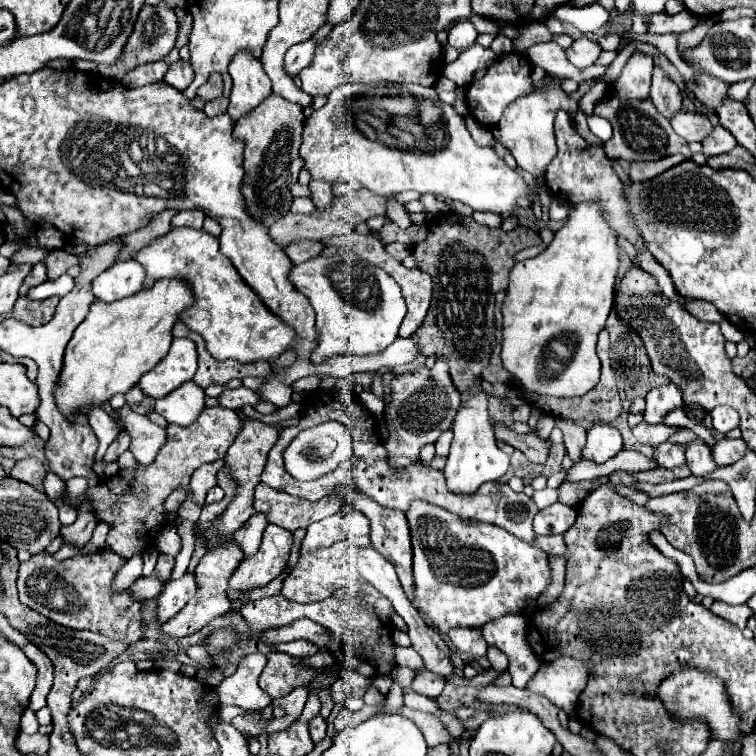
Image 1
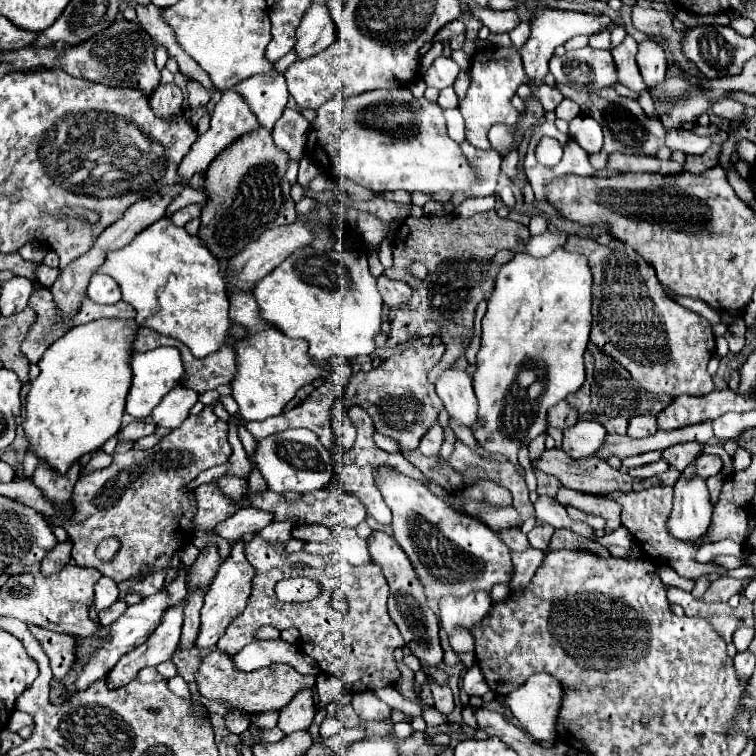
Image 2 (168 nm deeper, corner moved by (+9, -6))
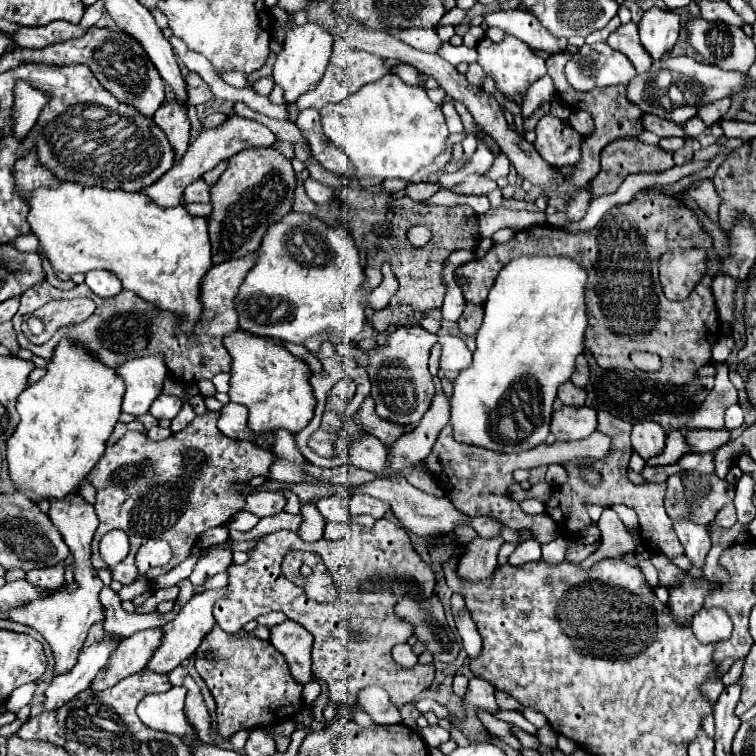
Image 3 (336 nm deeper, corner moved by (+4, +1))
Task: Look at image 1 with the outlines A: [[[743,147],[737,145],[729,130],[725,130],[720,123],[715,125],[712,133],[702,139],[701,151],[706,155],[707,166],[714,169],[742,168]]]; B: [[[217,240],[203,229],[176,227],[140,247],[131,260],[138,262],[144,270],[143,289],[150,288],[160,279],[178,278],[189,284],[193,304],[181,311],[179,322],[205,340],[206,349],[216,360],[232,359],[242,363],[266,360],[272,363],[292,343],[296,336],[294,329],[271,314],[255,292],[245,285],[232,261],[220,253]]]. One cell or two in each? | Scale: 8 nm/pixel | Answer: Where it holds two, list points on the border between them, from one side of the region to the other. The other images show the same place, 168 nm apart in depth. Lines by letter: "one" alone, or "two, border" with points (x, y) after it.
A: two, border (737, 145), (726, 153), (707, 157)
B: one

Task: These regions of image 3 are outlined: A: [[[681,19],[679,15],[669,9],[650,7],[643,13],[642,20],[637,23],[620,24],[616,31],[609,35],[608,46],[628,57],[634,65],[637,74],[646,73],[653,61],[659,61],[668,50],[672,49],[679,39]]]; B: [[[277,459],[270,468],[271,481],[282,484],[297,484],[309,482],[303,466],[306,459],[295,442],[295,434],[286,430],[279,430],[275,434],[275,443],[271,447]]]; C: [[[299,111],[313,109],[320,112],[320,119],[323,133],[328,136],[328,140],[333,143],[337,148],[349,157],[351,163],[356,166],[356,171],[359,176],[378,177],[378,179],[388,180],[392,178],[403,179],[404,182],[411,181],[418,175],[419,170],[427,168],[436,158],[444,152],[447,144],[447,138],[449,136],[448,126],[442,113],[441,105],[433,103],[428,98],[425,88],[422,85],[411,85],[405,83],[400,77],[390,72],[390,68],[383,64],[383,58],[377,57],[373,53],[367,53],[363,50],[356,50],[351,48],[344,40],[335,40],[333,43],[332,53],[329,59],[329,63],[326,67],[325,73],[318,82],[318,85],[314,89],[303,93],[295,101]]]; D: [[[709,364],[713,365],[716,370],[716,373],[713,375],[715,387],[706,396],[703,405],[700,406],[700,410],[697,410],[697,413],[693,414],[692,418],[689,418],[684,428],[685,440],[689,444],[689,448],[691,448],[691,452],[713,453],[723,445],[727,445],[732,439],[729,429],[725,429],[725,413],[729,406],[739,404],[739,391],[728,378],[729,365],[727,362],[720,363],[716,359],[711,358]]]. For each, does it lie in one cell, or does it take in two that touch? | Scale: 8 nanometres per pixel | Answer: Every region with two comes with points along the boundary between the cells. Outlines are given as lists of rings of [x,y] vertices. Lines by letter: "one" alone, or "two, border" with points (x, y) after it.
A: two, border (637, 24), (640, 43), (653, 60)
B: one
C: two, border (389, 72), (386, 72), (379, 79), (362, 84), (346, 98), (328, 103), (318, 111)
D: two, border (724, 428), (691, 428), (684, 430)

